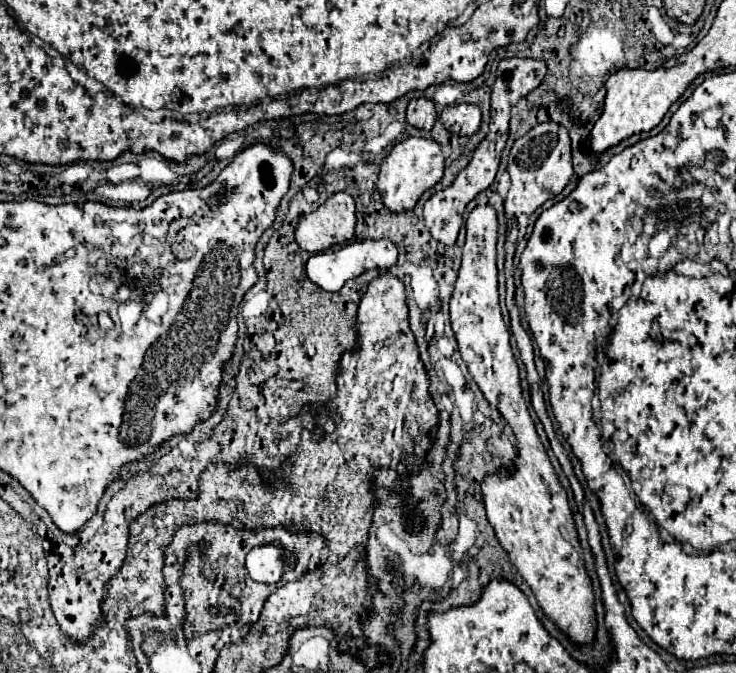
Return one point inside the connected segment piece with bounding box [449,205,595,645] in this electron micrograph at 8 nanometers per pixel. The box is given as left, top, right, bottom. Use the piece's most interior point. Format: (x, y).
(524, 501)

